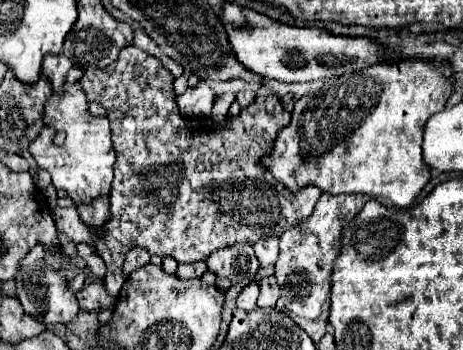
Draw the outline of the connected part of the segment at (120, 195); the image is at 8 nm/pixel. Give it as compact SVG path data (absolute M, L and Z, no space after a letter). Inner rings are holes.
M136 46L122 48L118 60L106 68L86 70L80 78L80 86L90 102L96 100L106 108L112 126L112 142L116 150L114 182L110 190L112 218L108 220L106 232L100 240L92 238L88 226L78 220L80 216L74 204L66 208L52 208L52 218L56 220L56 228L62 230L68 240L84 242L96 248L108 268L104 286L114 298L118 297L126 280L122 274L126 252L134 246L144 246L150 254L158 254L160 258L172 256L178 262L206 260L214 250L236 242L254 244L266 236L280 236L286 228L292 228L308 218L322 194L316 186L300 188L300 192L288 192L288 188L262 166L262 158L272 152L278 132L290 124L290 112L268 88L260 88L258 100L252 106L242 108L236 118L226 118L222 122L214 122L212 118L188 120L182 118L176 108L172 74L160 64L160 60Z

